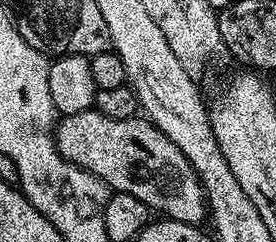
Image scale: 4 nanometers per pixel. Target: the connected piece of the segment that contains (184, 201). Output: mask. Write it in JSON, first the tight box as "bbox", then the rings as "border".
{"bbox":[54,108,207,226],"border":[[[93,108],[84,112],[67,114],[57,123],[54,142],[58,145],[59,156],[67,158],[73,166],[95,174],[111,191],[136,196],[136,200],[143,202],[155,215],[193,226],[207,221],[206,192],[192,164],[183,156],[180,148],[176,148],[176,144],[172,144],[172,140],[168,140],[168,136],[164,136],[164,132],[160,132],[160,128],[156,128],[153,122],[145,117],[108,120],[108,116],[104,116],[99,110]]]}

